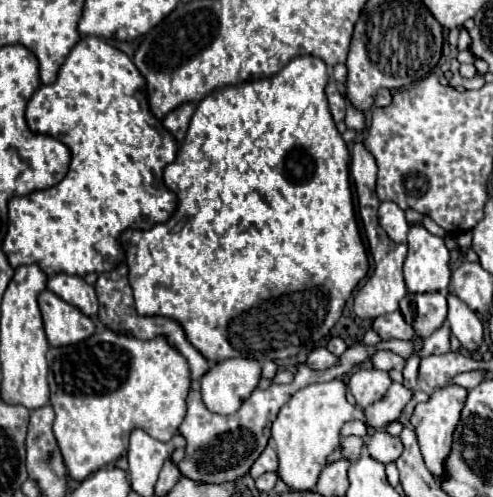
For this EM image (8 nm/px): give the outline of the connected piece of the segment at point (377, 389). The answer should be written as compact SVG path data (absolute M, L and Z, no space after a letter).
M360 368L356 374L352 374L348 388L356 398L356 404L362 410L366 410L370 404L378 402L386 394L390 384L392 380L388 372L374 370L374 368Z

